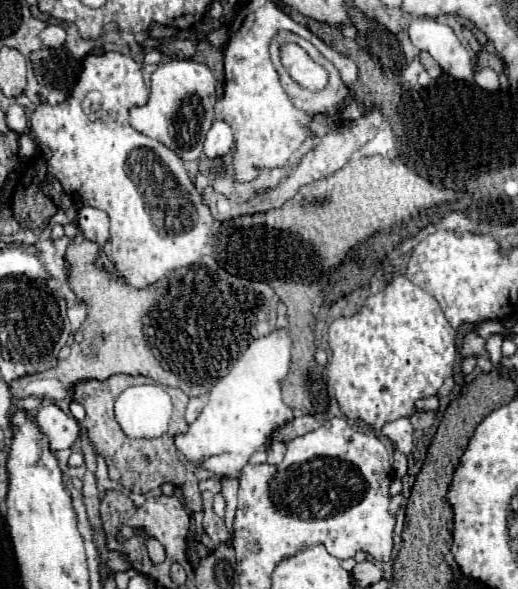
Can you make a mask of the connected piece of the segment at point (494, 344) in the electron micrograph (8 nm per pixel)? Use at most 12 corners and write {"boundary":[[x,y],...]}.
{"boundary":[[492,334],[486,340],[486,352],[498,366],[502,352],[502,336]]}

